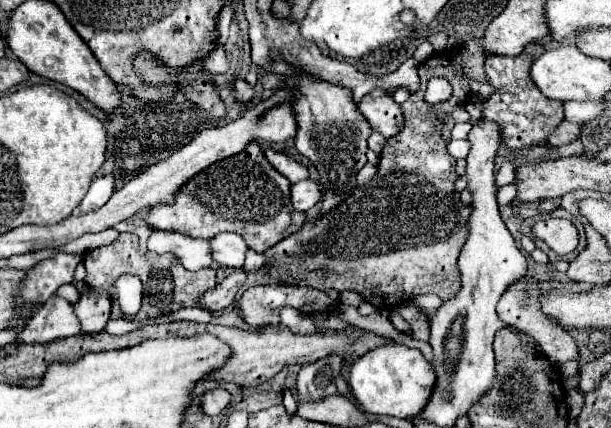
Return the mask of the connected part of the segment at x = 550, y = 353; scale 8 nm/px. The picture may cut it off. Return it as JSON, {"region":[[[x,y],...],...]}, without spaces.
{"region":[[[526,275],[524,279],[518,279],[512,287],[508,287],[508,291],[504,291],[504,295],[498,301],[496,311],[498,311],[498,317],[506,325],[512,325],[512,327],[520,329],[522,333],[530,335],[540,345],[542,353],[554,365],[562,365],[564,361],[578,357],[578,347],[568,331],[564,331],[562,327],[556,327],[556,323],[552,323],[552,319],[548,319],[548,315],[544,315],[540,311],[540,291],[542,291],[542,283],[536,277]]]}

